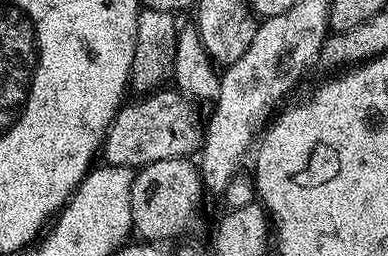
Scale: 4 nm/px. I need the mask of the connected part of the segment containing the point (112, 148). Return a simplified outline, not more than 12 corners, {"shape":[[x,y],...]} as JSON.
{"shape":[[176,88],[122,104],[104,164],[136,171],[188,158],[203,113]]}

